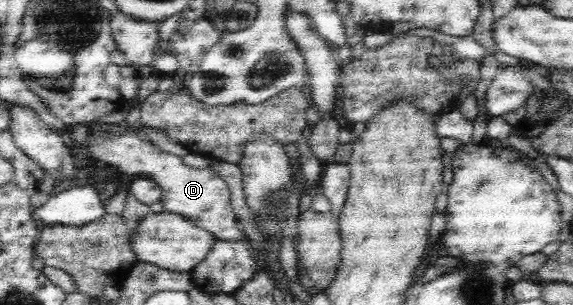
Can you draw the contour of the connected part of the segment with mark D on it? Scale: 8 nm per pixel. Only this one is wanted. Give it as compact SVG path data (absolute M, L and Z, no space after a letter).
M140 131L120 137L99 137L93 139L89 136L86 143L89 156L98 160L105 160L125 174L144 174L159 185L161 189L159 202L165 211L184 216L217 240L239 241L247 239L237 216L231 207L231 192L223 178L215 173L211 166L207 168L191 168L185 161L172 153L162 151L148 141Z

